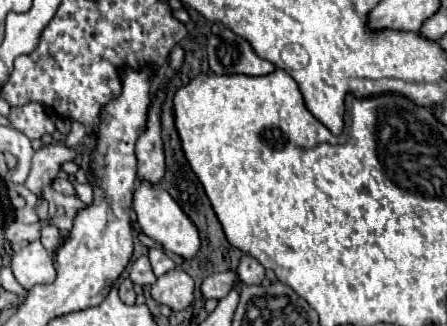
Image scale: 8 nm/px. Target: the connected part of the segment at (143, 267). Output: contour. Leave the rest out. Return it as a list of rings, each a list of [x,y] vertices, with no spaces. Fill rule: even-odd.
[[[141,256],[141,258],[137,258],[137,260],[133,262],[129,276],[131,276],[131,280],[133,280],[135,284],[139,284],[139,286],[155,284],[155,280],[157,280],[155,274],[153,274],[153,270],[151,270],[151,264],[149,264],[149,258],[147,258],[147,256]]]

